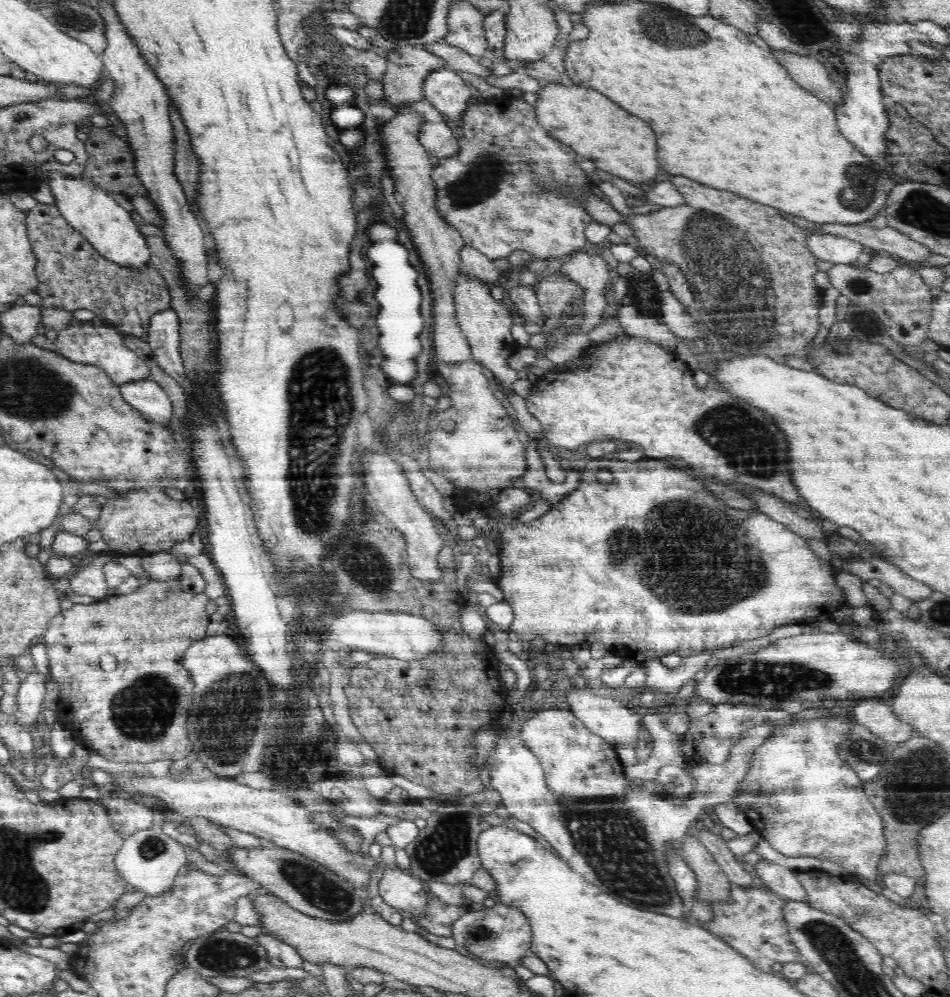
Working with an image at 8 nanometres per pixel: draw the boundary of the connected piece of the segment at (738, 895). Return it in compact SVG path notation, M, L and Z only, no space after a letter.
M731 883L730 902L723 904L722 901L708 901L708 905L712 907L713 918L706 921L706 928L712 935L719 937L723 942L726 942L730 947L736 949L740 954L746 957L746 960L754 966L754 968L764 972L773 972L771 969L772 964L775 962L788 963L800 961L801 954L797 947L792 943L789 936L788 929L786 928L786 919L782 908L786 906L786 899L772 892L768 887L758 887L754 884L752 887L742 887Z

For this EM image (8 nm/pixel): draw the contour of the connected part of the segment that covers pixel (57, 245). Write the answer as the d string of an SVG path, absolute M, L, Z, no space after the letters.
M36 204L27 213L27 235L36 257L35 273L39 285L36 292L41 296L42 307L56 307L74 311L86 308L98 318L106 321L122 335L145 339L151 315L171 308L172 295L165 278L152 264L142 270L130 270L106 260L64 217L55 204Z

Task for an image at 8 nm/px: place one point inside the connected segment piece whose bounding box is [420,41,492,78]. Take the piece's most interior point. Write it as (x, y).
(455, 58)

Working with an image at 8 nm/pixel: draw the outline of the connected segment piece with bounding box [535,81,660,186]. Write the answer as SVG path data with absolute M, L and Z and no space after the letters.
M548 82L538 93L535 109L542 129L566 143L576 154L592 160L596 169L638 186L658 176L660 166L658 156L654 154L654 132L650 126L644 120L624 112L592 87L578 83L568 87Z

